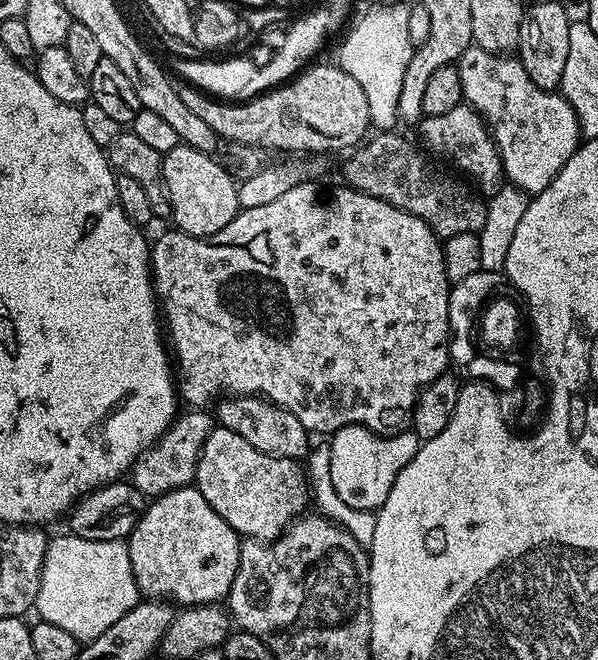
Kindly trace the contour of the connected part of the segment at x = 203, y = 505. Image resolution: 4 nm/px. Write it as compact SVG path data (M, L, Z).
M195 486L170 490L155 497L145 507L140 521L126 541L130 566L141 597L171 602L176 606L220 604L232 589L234 574L238 574L241 537L230 527Z

